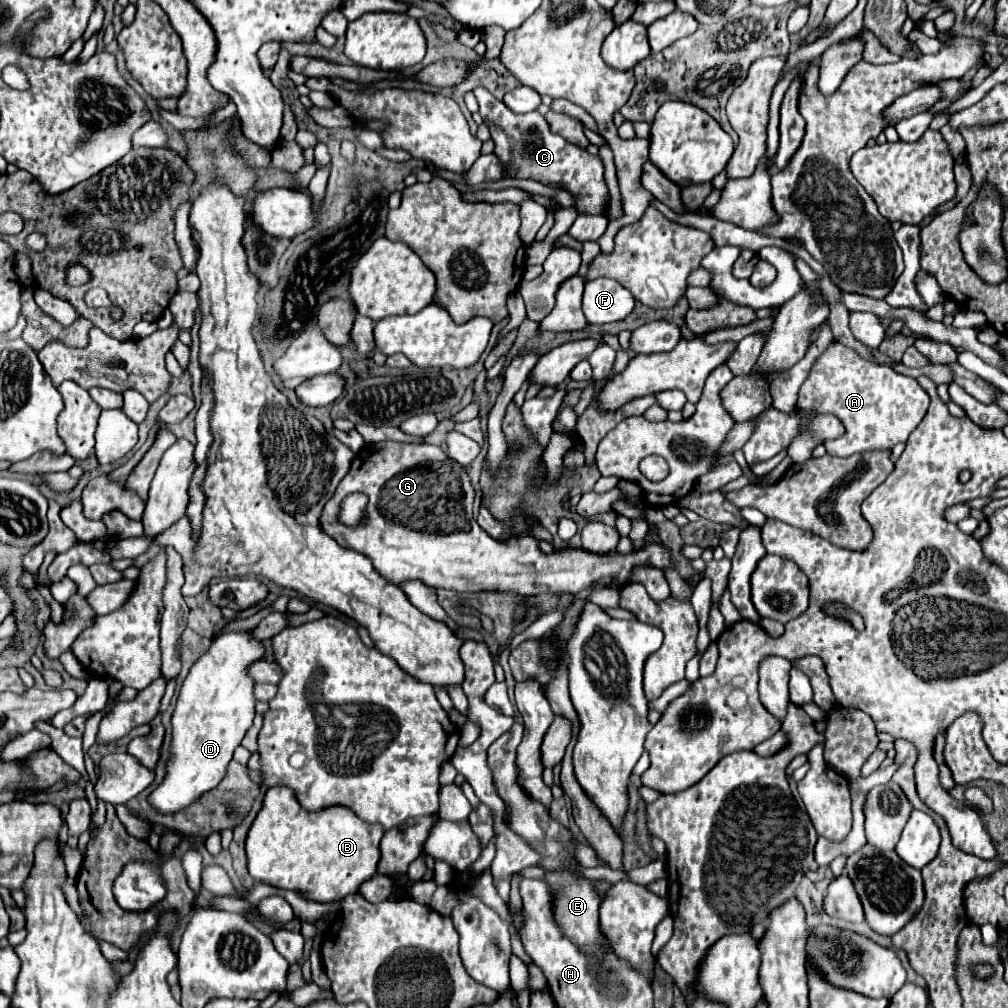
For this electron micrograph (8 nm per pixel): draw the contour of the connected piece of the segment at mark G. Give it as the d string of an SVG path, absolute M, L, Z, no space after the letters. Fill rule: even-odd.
M366 444L356 454L350 472L340 482L332 500L324 506L320 528L340 546L368 556L374 568L394 584L420 580L428 588L454 592L514 590L520 596L536 596L540 592L576 594L602 576L616 576L618 582L628 582L630 572L640 564L660 570L672 566L668 550L662 544L650 544L626 556L618 552L602 556L588 554L582 548L542 554L532 534L498 542L482 532L476 520L470 520L470 530L464 531L464 508L472 508L474 496L476 492L466 470L438 446ZM352 492L368 496L368 510L364 512L364 522L348 528L338 522L338 512L340 502Z

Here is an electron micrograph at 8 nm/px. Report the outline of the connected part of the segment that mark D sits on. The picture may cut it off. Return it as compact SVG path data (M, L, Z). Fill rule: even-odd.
M234 630L220 634L210 650L192 664L172 716L172 760L166 766L164 782L150 796L158 812L184 810L224 778L236 746L254 720L256 682L248 676L248 668L262 658L264 644L252 636L252 630Z

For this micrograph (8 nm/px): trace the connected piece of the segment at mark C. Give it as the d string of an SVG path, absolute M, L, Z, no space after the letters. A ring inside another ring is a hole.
M482 86L474 90L474 96L480 104L480 116L490 128L490 136L496 144L494 154L504 166L504 178L534 180L546 186L558 186L574 196L574 208L578 210L578 214L604 214L610 192L604 182L604 164L600 156L592 156L584 148L576 148L562 136L552 134L548 130L544 114L540 112L516 114Z

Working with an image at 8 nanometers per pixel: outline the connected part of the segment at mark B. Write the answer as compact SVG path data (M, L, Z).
M274 786L268 788L262 810L258 812L246 838L248 872L256 882L268 882L278 888L296 890L316 902L336 902L346 898L348 894L354 894L362 882L370 880L376 874L382 836L384 828L380 824L362 822L352 814L352 810L344 806L328 806L316 812L308 812L300 806L292 788Z

